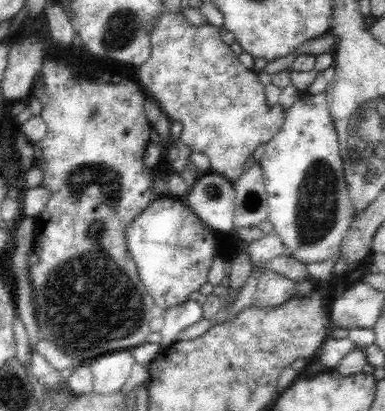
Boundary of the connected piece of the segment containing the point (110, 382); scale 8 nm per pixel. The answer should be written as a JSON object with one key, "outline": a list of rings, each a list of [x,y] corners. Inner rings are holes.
{"outline":[[[130,349],[114,351],[89,361],[93,375],[93,391],[100,394],[120,392],[134,362]]]}

